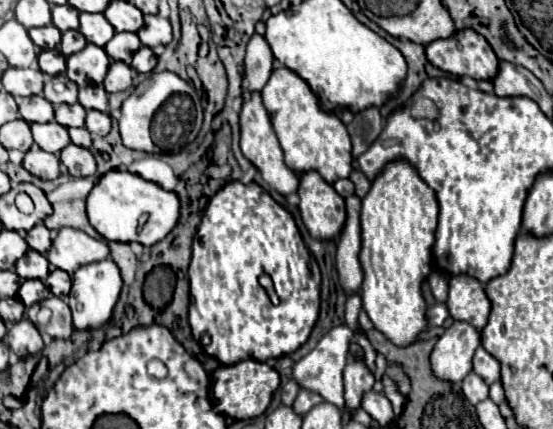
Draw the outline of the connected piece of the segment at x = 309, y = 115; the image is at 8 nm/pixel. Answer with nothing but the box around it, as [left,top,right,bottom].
[261,67,352,183]

